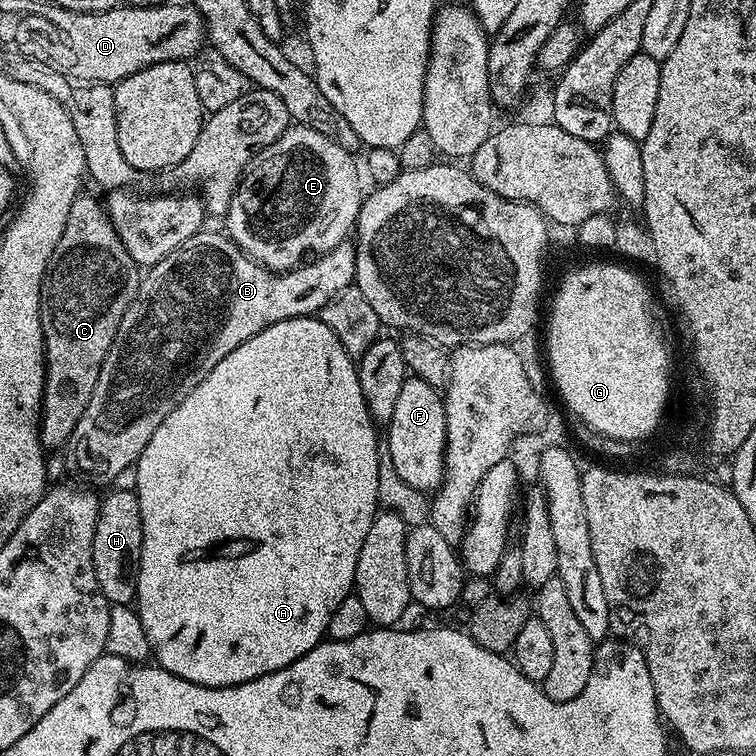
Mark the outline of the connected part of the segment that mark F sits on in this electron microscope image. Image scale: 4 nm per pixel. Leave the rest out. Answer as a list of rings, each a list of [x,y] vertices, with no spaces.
[[[409,375],[402,382],[394,414],[388,419],[388,450],[386,456],[394,464],[399,477],[409,486],[425,494],[435,493],[444,480],[444,451],[446,450],[446,414],[444,397],[435,388]]]

